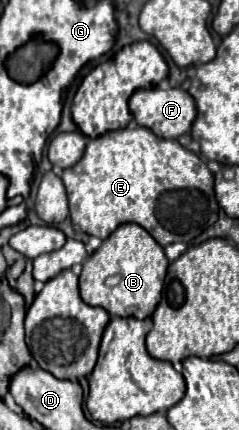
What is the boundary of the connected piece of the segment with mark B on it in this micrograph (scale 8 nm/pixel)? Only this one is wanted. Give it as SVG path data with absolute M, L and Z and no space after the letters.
M122 224L116 228L102 246L84 260L80 274L80 296L90 306L100 306L110 316L134 316L148 318L160 298L164 276L168 268L164 248L138 224Z

